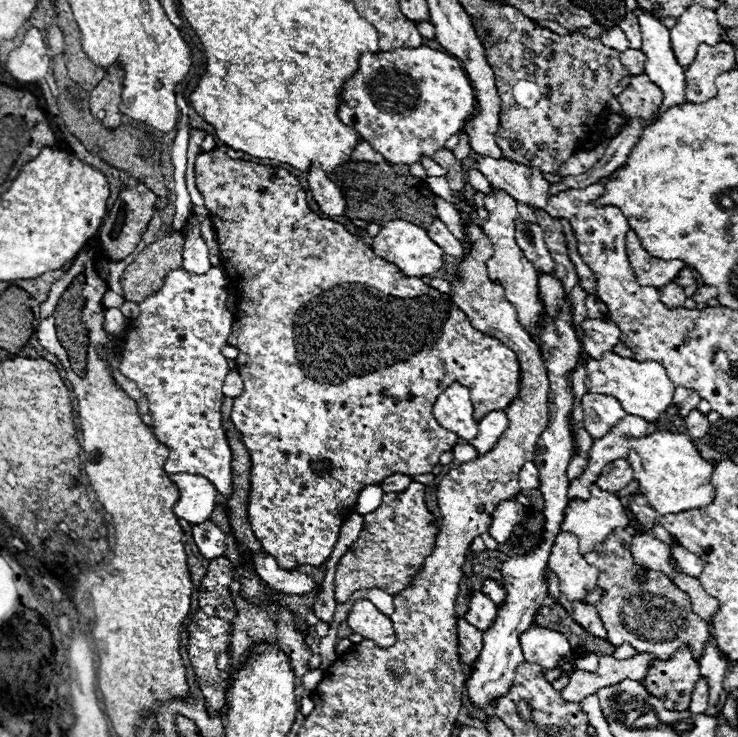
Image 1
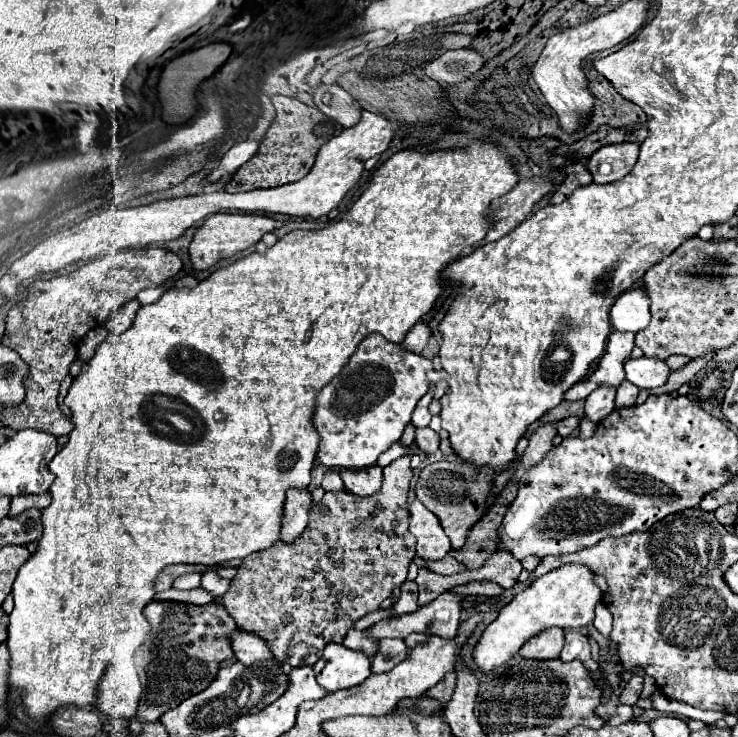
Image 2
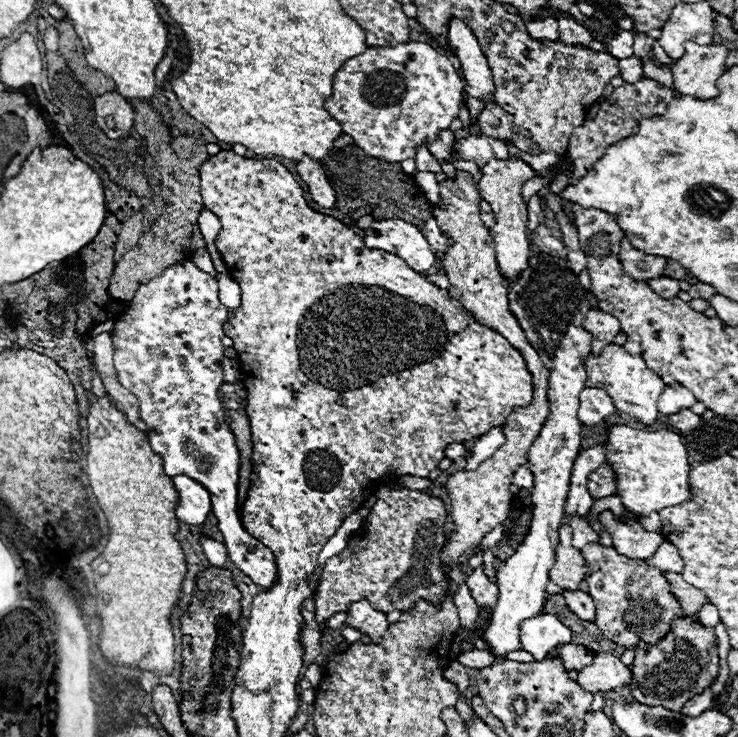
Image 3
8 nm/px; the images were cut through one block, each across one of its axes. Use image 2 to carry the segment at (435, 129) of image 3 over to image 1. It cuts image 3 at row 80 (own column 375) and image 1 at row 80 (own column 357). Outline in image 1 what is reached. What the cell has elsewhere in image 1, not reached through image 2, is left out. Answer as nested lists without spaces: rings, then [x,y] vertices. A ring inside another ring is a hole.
[[[428,46],[364,54],[358,72],[344,88],[338,118],[354,128],[358,136],[374,146],[390,164],[414,164],[420,162],[422,156],[432,158],[452,134],[464,128],[464,122],[474,116],[478,106],[460,62]]]

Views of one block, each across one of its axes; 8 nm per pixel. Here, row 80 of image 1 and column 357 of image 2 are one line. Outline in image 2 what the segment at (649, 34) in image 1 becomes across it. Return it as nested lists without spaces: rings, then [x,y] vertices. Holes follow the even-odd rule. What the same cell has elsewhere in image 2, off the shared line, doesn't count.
[[[328,644],[322,658],[314,664],[314,672],[316,682],[328,692],[358,686],[372,674],[370,658],[342,644]]]

